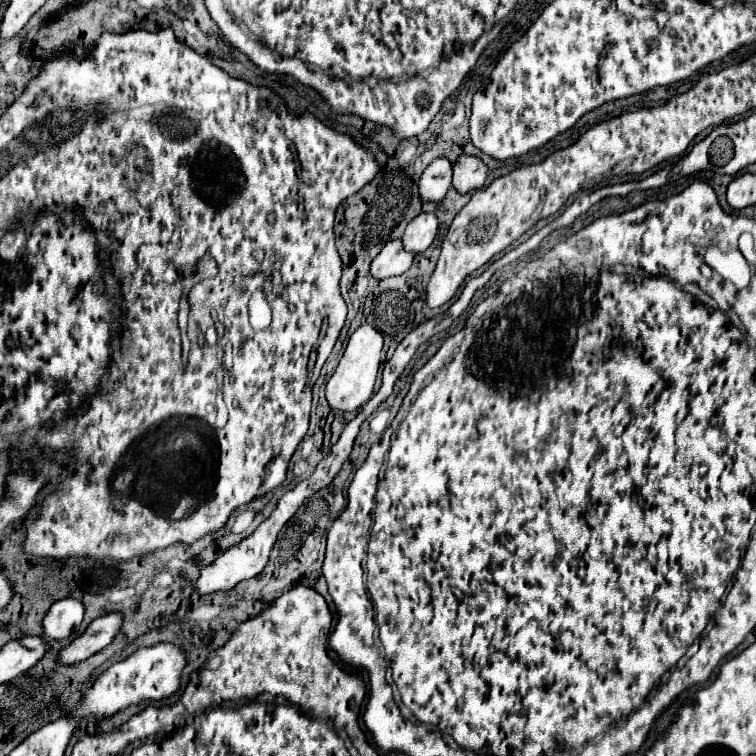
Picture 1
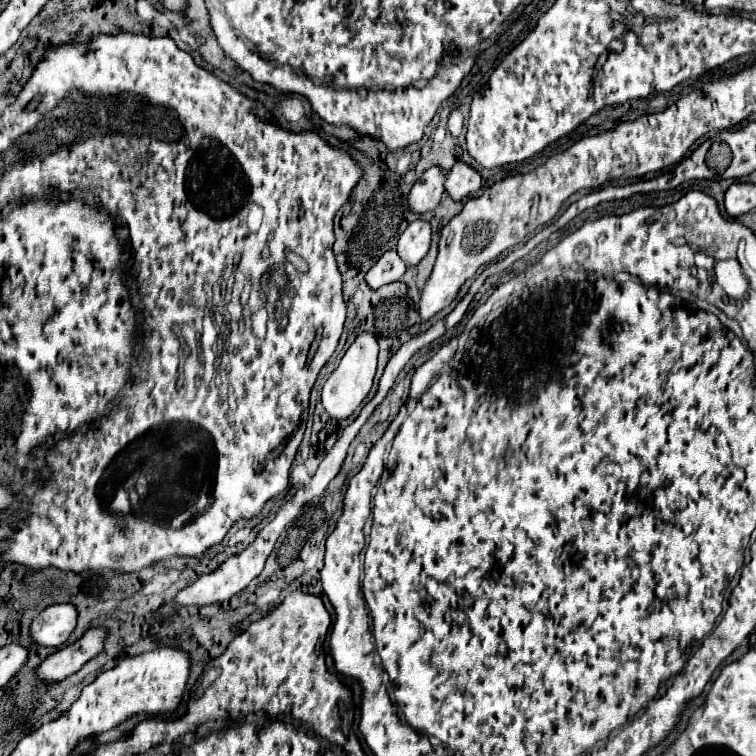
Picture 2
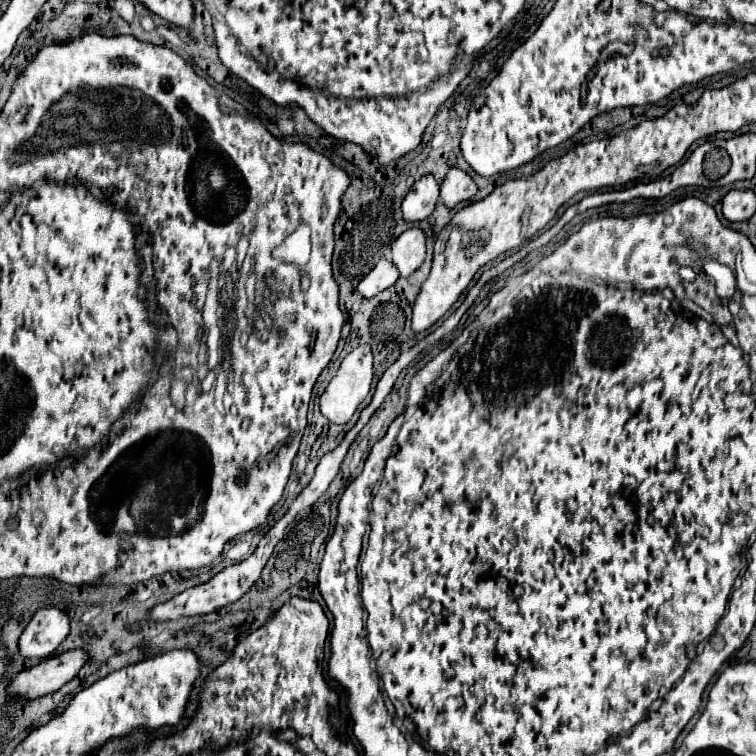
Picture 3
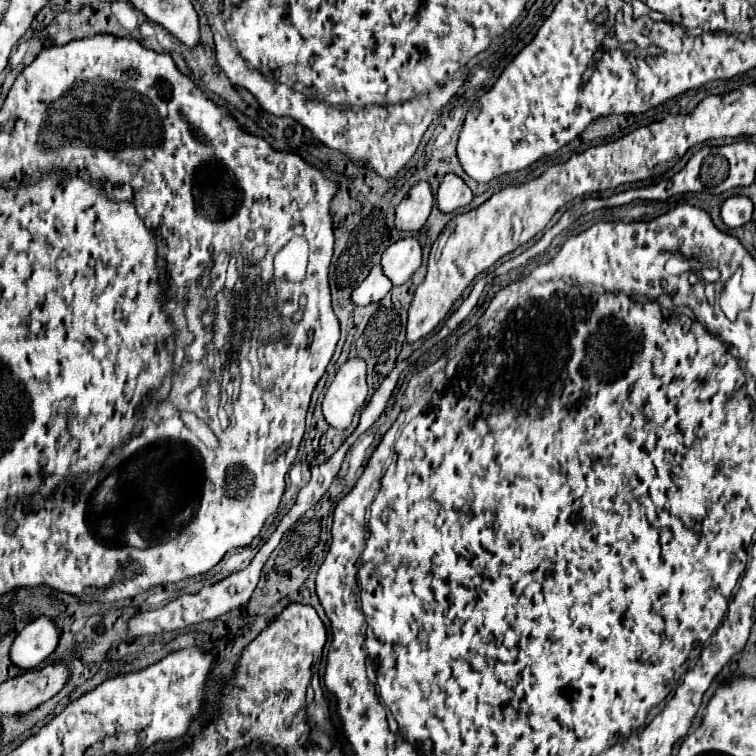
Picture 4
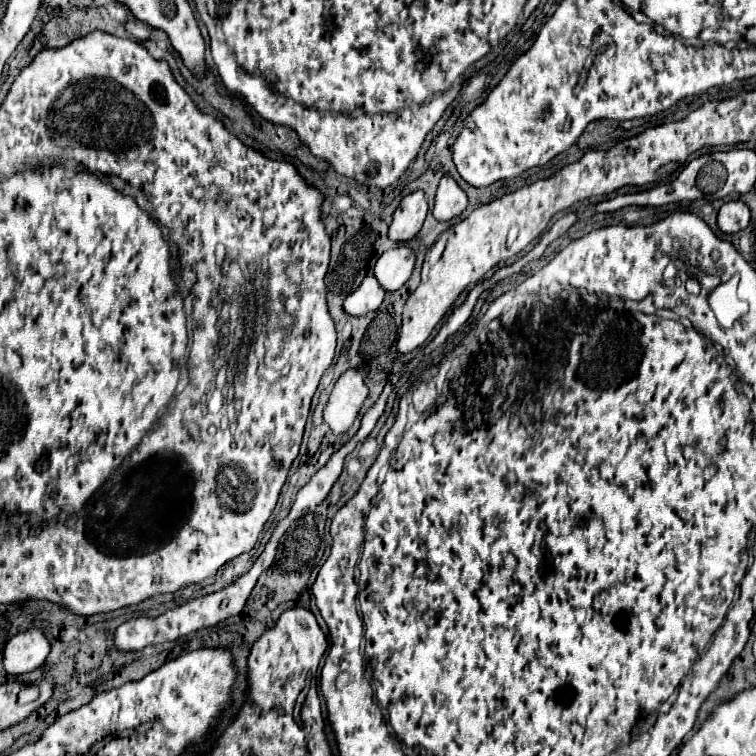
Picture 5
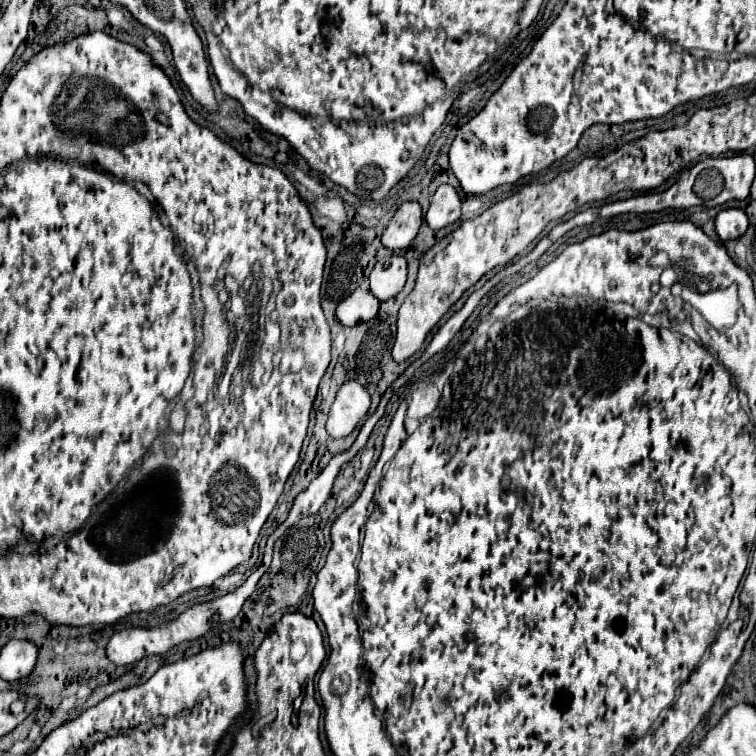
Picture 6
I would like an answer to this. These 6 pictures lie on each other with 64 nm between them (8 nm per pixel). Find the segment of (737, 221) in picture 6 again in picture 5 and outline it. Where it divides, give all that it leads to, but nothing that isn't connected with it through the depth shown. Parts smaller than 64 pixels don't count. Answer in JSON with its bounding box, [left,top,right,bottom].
[718,202,750,234]

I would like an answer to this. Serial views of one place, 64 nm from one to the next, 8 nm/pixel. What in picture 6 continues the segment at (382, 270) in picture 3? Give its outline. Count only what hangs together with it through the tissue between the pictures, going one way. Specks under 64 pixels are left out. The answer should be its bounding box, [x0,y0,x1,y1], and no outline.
[336,286,378,328]

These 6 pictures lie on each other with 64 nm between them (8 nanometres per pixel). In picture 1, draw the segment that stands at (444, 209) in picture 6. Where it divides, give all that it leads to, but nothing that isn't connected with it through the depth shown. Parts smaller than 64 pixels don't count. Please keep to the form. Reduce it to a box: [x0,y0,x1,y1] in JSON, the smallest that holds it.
[452,156,488,194]

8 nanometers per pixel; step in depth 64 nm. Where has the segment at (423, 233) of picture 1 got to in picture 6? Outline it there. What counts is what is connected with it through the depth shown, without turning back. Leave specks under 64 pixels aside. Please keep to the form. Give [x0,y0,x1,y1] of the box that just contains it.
[368,254,406,302]

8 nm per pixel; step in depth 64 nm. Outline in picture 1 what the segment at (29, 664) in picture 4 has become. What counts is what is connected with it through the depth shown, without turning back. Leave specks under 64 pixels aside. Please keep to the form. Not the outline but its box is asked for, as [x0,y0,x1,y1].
[42,598,84,642]

